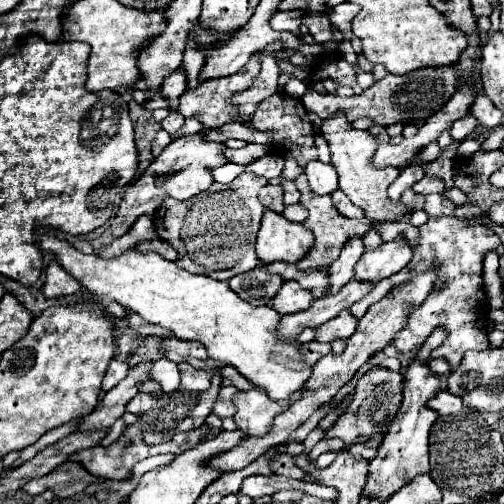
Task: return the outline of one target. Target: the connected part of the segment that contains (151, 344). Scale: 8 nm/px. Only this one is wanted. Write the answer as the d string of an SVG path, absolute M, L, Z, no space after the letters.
M146 337L144 345L136 349L136 353L128 359L128 365L134 367L136 363L142 363L146 359L154 359L158 361L160 357L164 357L164 351L162 351L162 337Z

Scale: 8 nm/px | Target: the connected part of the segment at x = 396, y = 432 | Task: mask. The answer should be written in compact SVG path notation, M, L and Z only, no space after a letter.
M436 327L432 331L432 335L424 341L424 345L420 347L416 359L406 367L404 373L404 401L398 409L398 415L394 417L392 425L388 427L388 433L378 449L378 455L370 461L370 475L368 475L368 483L362 491L362 495L368 497L378 497L378 499L388 499L390 495L394 495L400 487L404 487L406 483L410 483L416 475L428 473L430 471L430 463L428 463L428 437L430 437L430 429L438 417L438 413L434 409L428 407L428 401L438 393L440 389L440 375L432 373L428 363L430 363L430 353L440 347L446 339L446 329L444 327Z

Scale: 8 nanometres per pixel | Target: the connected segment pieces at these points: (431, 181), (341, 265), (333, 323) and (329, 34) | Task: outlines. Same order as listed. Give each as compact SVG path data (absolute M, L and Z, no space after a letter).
M424 175L424 179L420 179L418 183L414 183L412 187L416 193L422 193L422 195L430 195L430 193L442 193L446 189L444 181L440 177L430 177L430 175Z
M362 237L348 239L348 243L342 247L340 257L328 267L328 273L330 273L330 279L332 279L330 293L336 293L344 283L348 283L354 277L354 267L358 263L362 251L364 251Z
M346 309L334 319L316 327L316 341L332 343L334 339L348 339L356 331L356 325L358 325L356 317Z
M308 13L306 19L302 19L302 23L310 29L316 43L326 43L336 37L332 31L332 25L328 21L328 15L324 15L324 13L314 13L314 15Z

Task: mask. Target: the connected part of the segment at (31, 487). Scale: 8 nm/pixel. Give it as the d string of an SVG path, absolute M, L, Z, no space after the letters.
M66 461L60 469L54 469L52 473L26 483L22 489L30 495L40 495L46 489L52 489L52 491L56 491L56 497L64 499L64 497L84 491L90 483L96 483L96 481L98 479L94 475L90 475L80 463Z

